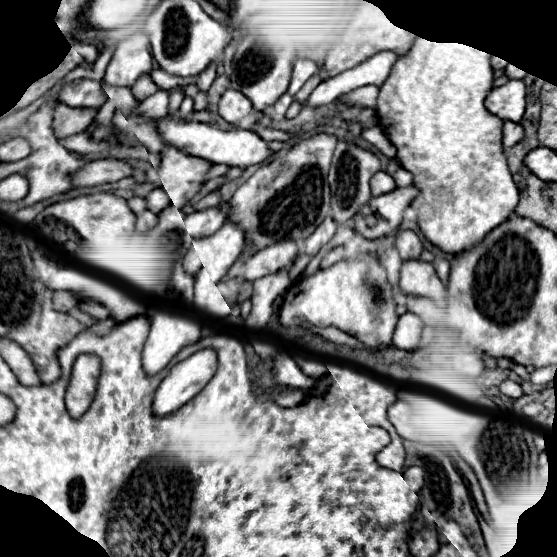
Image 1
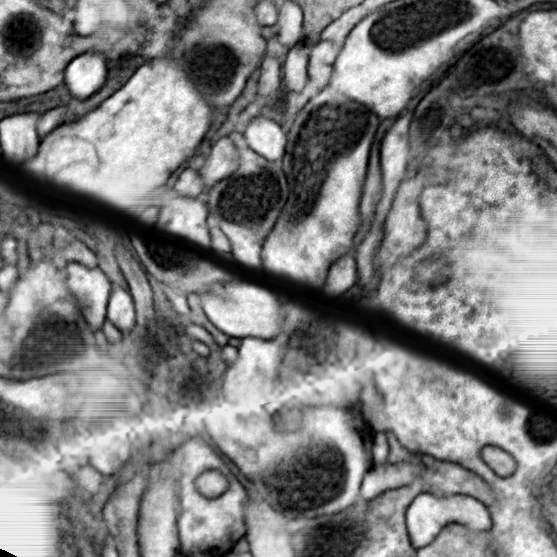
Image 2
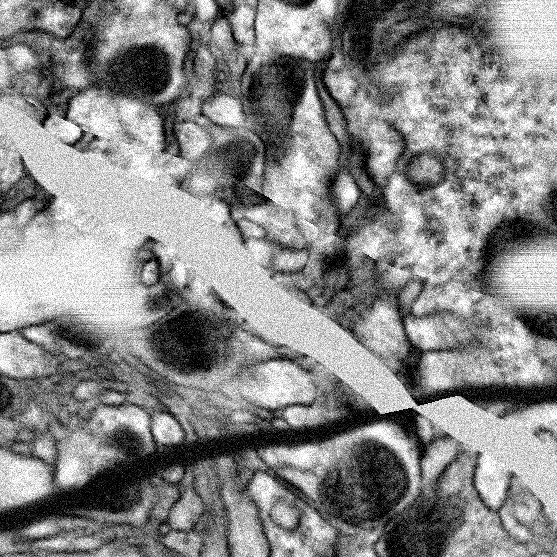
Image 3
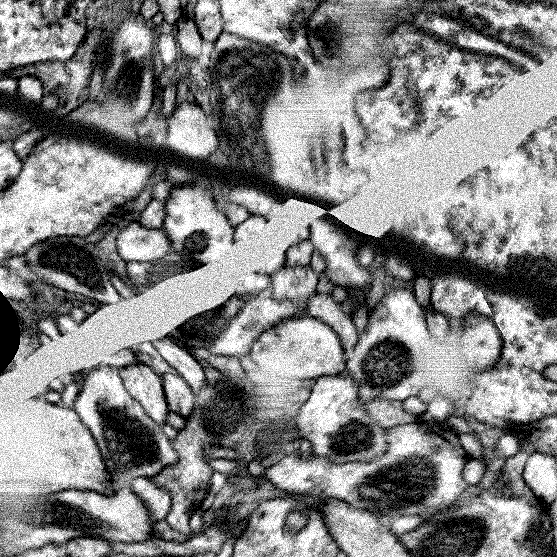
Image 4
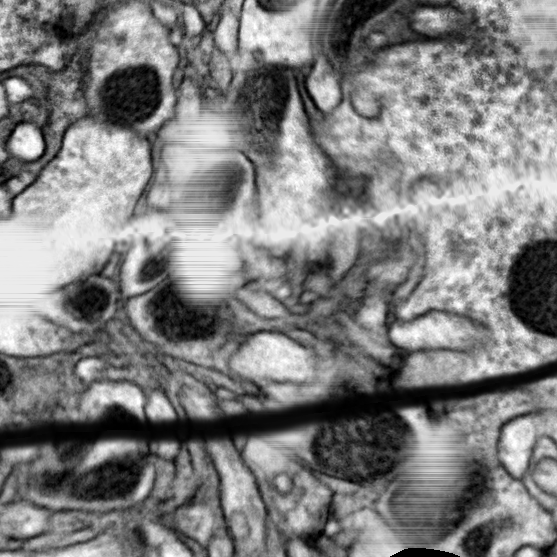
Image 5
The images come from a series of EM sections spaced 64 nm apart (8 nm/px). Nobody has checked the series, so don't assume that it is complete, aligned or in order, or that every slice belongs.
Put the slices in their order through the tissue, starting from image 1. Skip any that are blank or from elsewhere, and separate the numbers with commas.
1, 5, 3, 2, 4

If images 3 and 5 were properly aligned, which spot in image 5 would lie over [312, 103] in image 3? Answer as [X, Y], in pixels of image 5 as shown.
[298, 115]

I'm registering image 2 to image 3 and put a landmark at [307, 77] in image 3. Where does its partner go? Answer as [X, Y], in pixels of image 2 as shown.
[366, 133]

